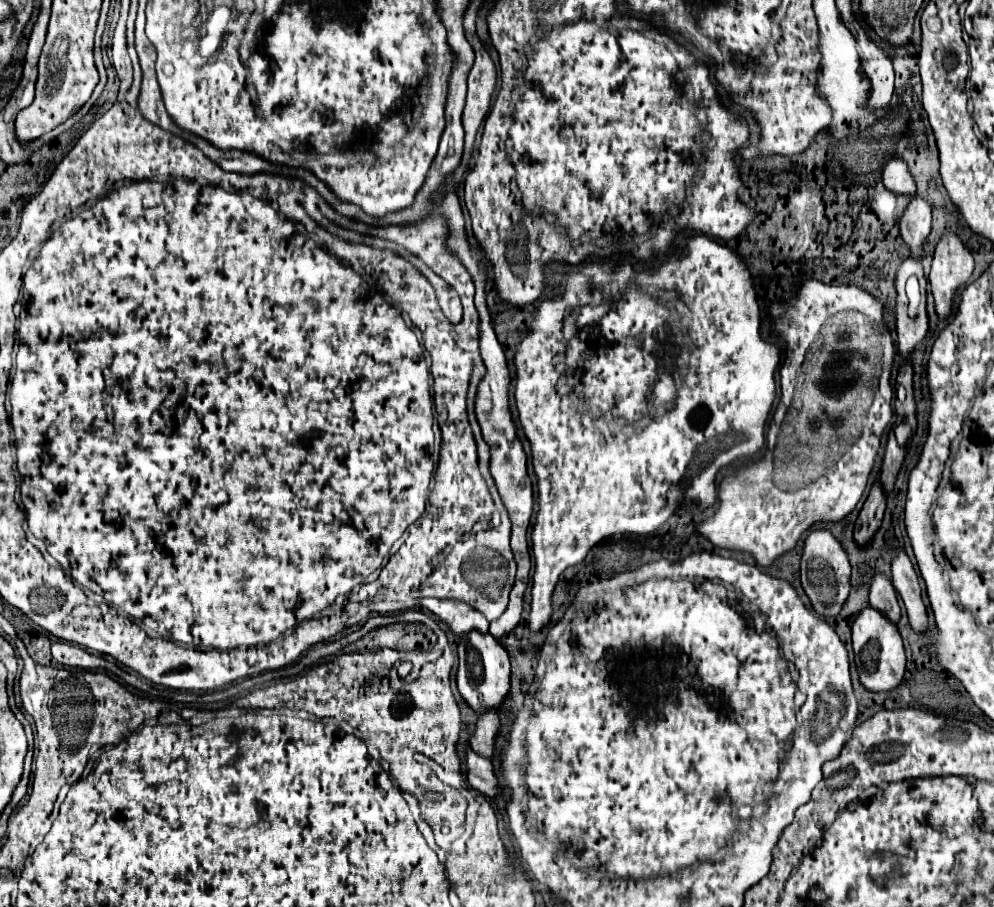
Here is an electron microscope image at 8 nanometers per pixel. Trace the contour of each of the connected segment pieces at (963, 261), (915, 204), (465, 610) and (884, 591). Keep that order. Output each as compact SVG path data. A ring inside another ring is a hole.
M944 234L936 246L928 282L936 302L936 312L940 318L952 314L952 304L958 288L970 282L974 270L974 258L970 250L962 244L956 234Z
M912 196L910 204L900 220L900 235L906 244L910 244L914 254L918 252L918 248L930 234L930 220L932 220L930 210L932 208L928 206L928 202L924 202L920 196Z
M422 598L420 604L430 610L434 616L438 616L442 622L448 624L448 628L456 636L466 636L472 630L476 632L486 632L488 634L488 620L480 616L472 606L458 602L458 600L438 600L438 598Z
M878 574L872 580L872 586L870 586L870 606L880 610L890 622L894 622L894 624L900 622L898 598L896 598L892 582L884 574Z

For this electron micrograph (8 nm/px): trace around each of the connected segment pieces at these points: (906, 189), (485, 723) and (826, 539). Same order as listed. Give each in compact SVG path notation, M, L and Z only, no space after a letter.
M898 156L886 162L882 170L882 184L886 186L886 190L894 194L904 194L904 196L916 194L916 182L908 170L908 164Z
M494 710L486 712L484 716L480 716L480 720L476 724L476 730L474 730L472 738L470 738L470 748L476 754L492 760L492 756L494 756L494 740L498 736L498 730L500 730L498 714Z
M814 530L808 534L804 542L804 554L800 560L800 578L802 588L810 598L810 604L816 614L826 618L834 618L840 614L842 604L846 602L850 592L850 562L844 548L830 532Z

